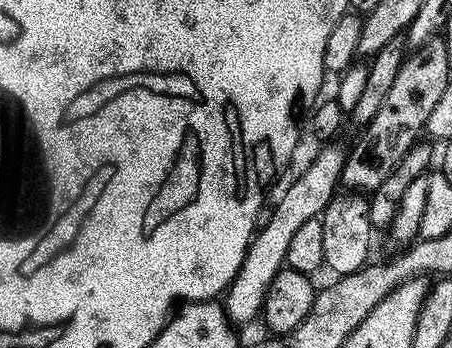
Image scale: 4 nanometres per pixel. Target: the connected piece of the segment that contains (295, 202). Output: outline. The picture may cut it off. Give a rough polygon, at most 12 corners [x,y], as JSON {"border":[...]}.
{"border":[[326,145],[257,228],[224,295],[235,324],[259,318],[292,236],[339,190],[345,146]]}

